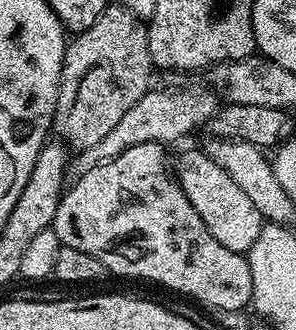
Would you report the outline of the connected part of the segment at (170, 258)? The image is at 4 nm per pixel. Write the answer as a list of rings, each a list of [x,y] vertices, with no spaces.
[[[163,143],[134,145],[134,149],[126,149],[126,153],[114,157],[114,161],[90,169],[90,173],[86,173],[81,179],[75,180],[61,195],[58,213],[54,217],[51,230],[56,232],[63,246],[82,249],[82,253],[90,253],[90,257],[98,257],[98,261],[102,261],[102,265],[111,274],[113,271],[116,275],[129,275],[132,279],[149,279],[152,283],[161,283],[162,286],[169,287],[172,291],[181,291],[182,294],[189,295],[190,298],[197,299],[200,303],[205,303],[204,307],[208,309],[217,307],[218,309],[234,310],[237,313],[243,312],[243,307],[247,308],[252,301],[252,278],[250,277],[250,265],[247,258],[241,252],[226,249],[226,245],[214,241],[210,229],[204,224],[202,217],[198,217],[194,205],[190,205],[186,193],[177,183],[170,163],[168,167],[168,155],[164,151],[167,150]]]

